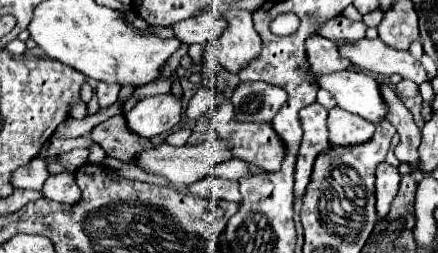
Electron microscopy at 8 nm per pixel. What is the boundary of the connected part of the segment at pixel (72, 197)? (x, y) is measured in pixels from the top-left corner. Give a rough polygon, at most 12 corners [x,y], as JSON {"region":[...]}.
{"region":[[57,173],[43,185],[43,197],[75,205],[81,189],[73,173]]}

